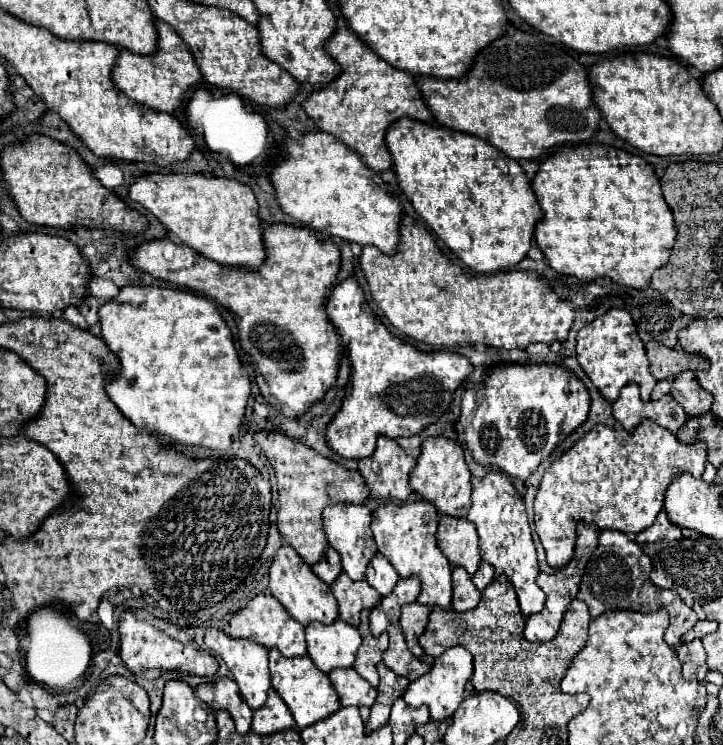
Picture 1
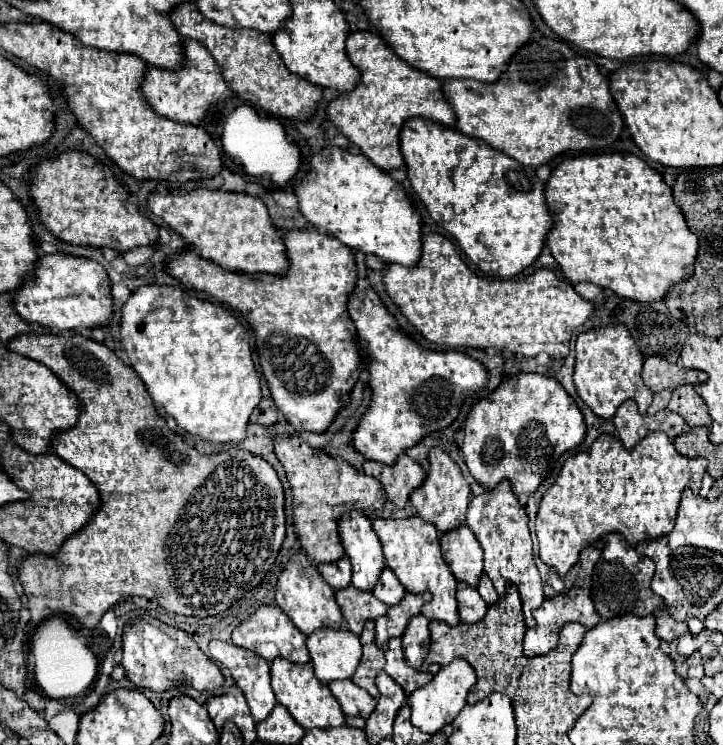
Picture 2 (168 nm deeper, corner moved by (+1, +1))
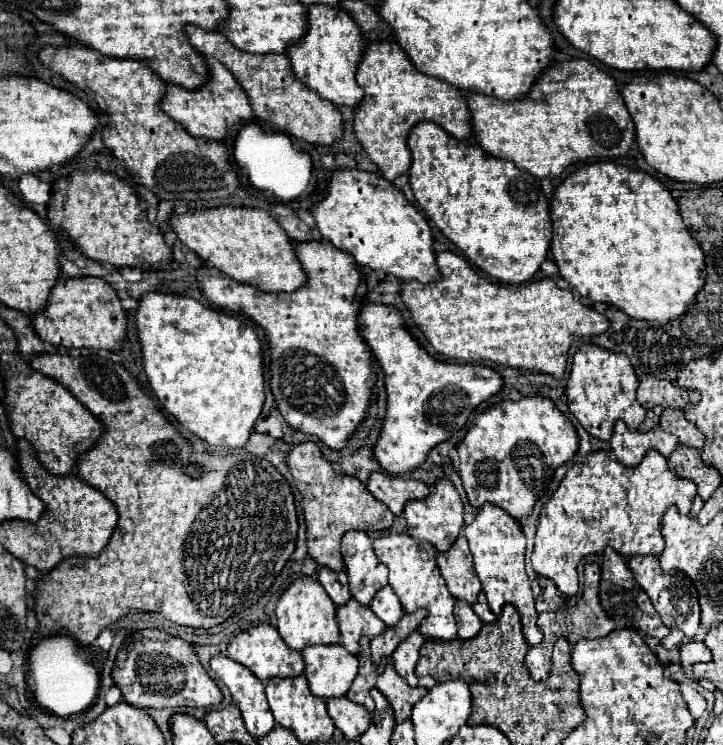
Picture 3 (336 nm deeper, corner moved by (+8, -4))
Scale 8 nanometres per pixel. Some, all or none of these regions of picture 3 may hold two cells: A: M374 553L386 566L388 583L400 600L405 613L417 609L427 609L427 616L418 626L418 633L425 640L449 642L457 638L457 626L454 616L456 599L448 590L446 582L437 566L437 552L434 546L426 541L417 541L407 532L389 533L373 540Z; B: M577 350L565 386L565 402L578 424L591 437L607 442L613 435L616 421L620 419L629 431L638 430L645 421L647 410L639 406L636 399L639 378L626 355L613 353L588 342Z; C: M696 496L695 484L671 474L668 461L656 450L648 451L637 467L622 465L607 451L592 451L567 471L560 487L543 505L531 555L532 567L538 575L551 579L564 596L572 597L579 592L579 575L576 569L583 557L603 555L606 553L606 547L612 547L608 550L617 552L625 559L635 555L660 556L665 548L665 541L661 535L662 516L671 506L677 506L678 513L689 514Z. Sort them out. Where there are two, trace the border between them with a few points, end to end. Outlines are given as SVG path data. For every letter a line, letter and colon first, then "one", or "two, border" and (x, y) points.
A: one
B: one
C: one

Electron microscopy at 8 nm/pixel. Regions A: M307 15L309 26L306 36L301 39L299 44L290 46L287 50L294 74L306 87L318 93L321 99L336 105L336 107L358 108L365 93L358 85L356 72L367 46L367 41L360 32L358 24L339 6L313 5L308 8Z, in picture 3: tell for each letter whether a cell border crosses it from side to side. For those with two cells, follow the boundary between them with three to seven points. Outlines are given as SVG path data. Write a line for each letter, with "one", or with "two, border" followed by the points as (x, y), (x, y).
A: one

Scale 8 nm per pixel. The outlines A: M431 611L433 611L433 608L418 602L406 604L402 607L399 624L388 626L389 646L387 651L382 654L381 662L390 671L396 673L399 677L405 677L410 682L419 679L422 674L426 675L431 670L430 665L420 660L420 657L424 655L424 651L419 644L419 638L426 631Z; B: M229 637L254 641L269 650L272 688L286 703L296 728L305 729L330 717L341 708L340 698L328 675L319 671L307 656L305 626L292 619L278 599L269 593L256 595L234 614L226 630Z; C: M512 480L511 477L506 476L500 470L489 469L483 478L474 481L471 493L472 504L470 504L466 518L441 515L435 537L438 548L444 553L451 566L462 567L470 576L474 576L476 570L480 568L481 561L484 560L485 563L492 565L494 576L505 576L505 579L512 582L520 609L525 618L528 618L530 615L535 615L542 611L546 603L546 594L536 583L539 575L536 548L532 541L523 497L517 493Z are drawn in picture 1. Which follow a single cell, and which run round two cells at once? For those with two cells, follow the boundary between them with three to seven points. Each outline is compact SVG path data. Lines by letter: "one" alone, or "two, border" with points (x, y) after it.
A: two, border (399, 624), (407, 648), (419, 659)
B: two, border (268, 649), (274, 647), (287, 657), (306, 655)
C: two, border (465, 518), (475, 526), (480, 556), (483, 559)

